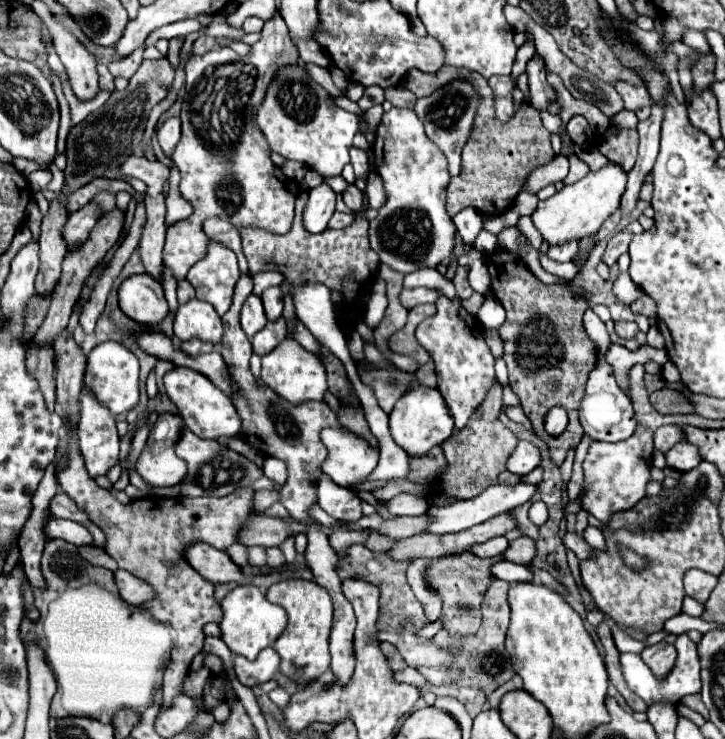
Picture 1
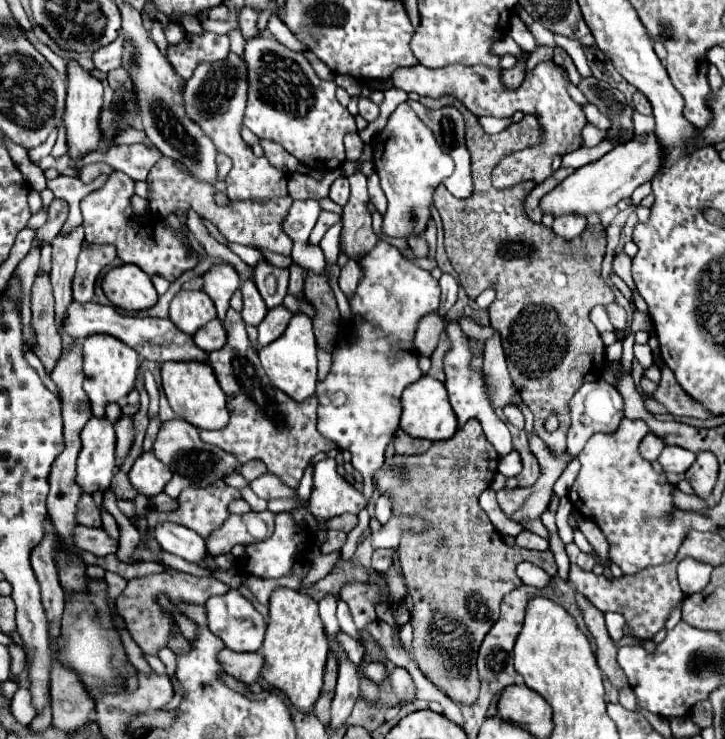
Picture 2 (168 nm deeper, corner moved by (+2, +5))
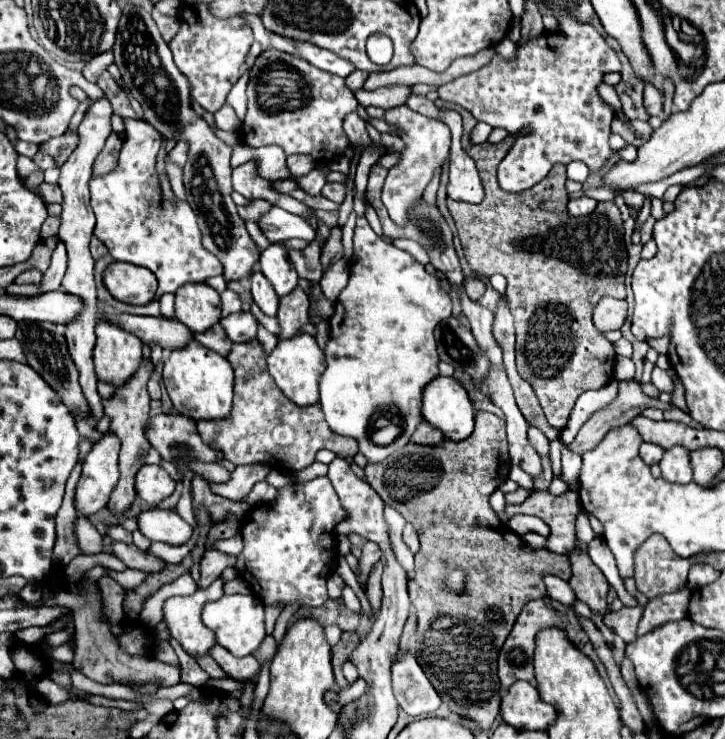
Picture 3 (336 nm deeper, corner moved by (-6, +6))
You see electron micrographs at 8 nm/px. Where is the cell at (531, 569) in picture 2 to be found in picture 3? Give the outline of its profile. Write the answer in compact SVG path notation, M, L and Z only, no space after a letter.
M552 574L542 576L542 580L544 580L544 586L546 586L546 590L548 590L548 596L552 596L552 598L564 602L564 604L574 604L574 598L576 598L576 596L574 596L572 588L568 586L568 582L564 582L562 578L552 576Z

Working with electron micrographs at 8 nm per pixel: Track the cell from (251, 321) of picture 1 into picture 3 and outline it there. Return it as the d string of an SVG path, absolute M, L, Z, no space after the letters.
M260 272L252 274L252 278L250 278L250 292L252 292L254 302L260 306L260 310L266 316L276 316L278 296L276 296L274 288L270 286L270 282L266 280L264 274L260 274Z

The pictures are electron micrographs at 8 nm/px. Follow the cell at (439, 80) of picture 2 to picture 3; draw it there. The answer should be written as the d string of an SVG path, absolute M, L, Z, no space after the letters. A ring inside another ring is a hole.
M560 18L558 22L560 34L544 32L544 36L524 42L518 46L516 60L504 60L496 54L492 62L480 70L460 76L438 88L440 100L460 104L476 120L486 122L492 128L506 128L512 136L516 136L514 146L498 166L498 184L506 192L522 192L526 188L532 188L550 172L556 162L568 164L572 160L584 160L590 170L598 170L612 154L608 136L614 112L600 100L596 86L602 80L602 74L620 72L620 60L590 24L572 18ZM522 128L530 128L530 132L526 136L520 136L518 132Z

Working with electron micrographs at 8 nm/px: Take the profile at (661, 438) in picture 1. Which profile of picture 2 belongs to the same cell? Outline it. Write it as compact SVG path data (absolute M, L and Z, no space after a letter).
M648 433L648 435L642 439L642 443L640 443L640 453L642 453L642 457L644 457L646 461L658 459L658 455L660 455L662 449L664 449L664 441L662 441L660 437L656 437L654 433Z

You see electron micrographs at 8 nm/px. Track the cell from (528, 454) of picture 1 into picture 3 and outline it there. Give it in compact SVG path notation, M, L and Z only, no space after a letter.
M510 466L510 478L512 478L514 482L518 482L520 486L528 488L530 492L534 490L534 482L532 482L532 476L528 476L524 470L520 470L520 468L516 468L516 466Z

